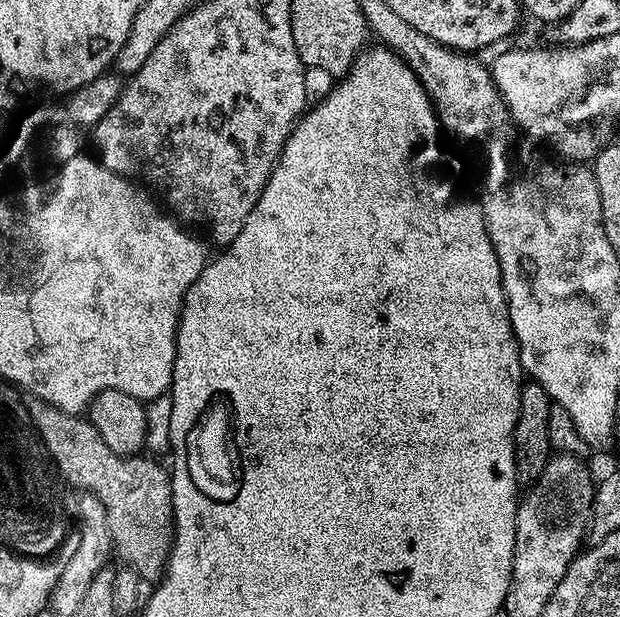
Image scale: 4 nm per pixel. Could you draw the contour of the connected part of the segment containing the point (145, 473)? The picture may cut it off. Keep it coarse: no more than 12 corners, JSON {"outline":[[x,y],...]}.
{"outline":[[26,403],[57,473],[105,508],[141,581],[172,549],[172,478],[114,454],[91,420]]}

